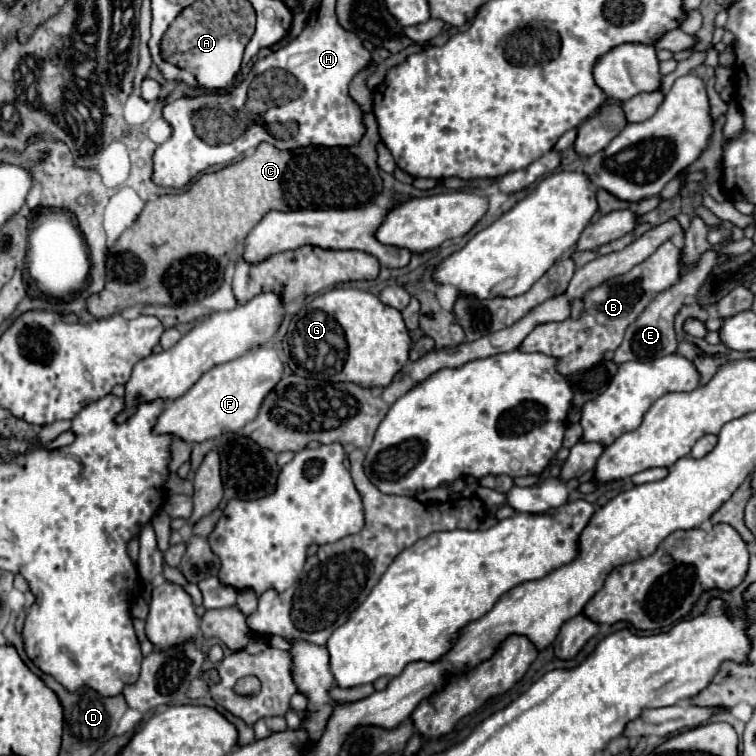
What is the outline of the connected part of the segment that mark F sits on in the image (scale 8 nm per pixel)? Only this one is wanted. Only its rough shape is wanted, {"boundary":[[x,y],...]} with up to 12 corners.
{"boundary":[[259,347],[165,405],[153,433],[185,443],[255,419],[283,365]]}

